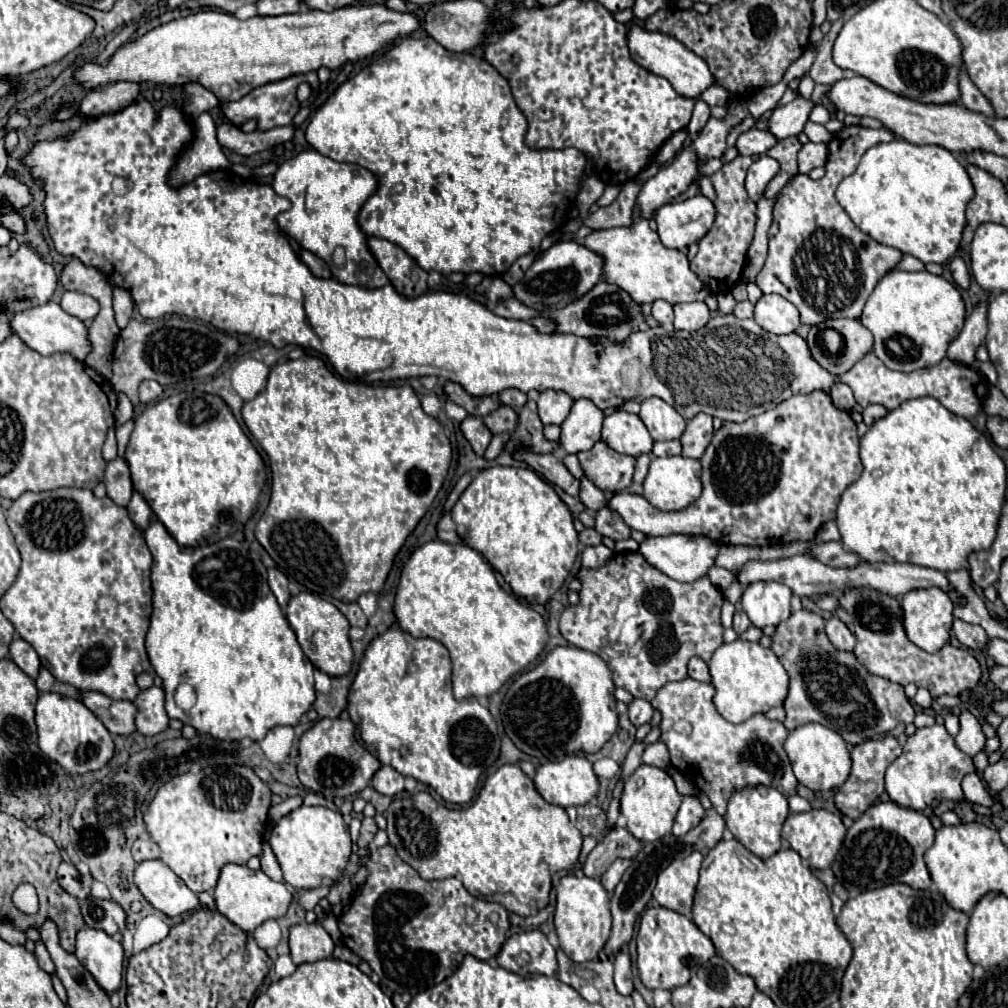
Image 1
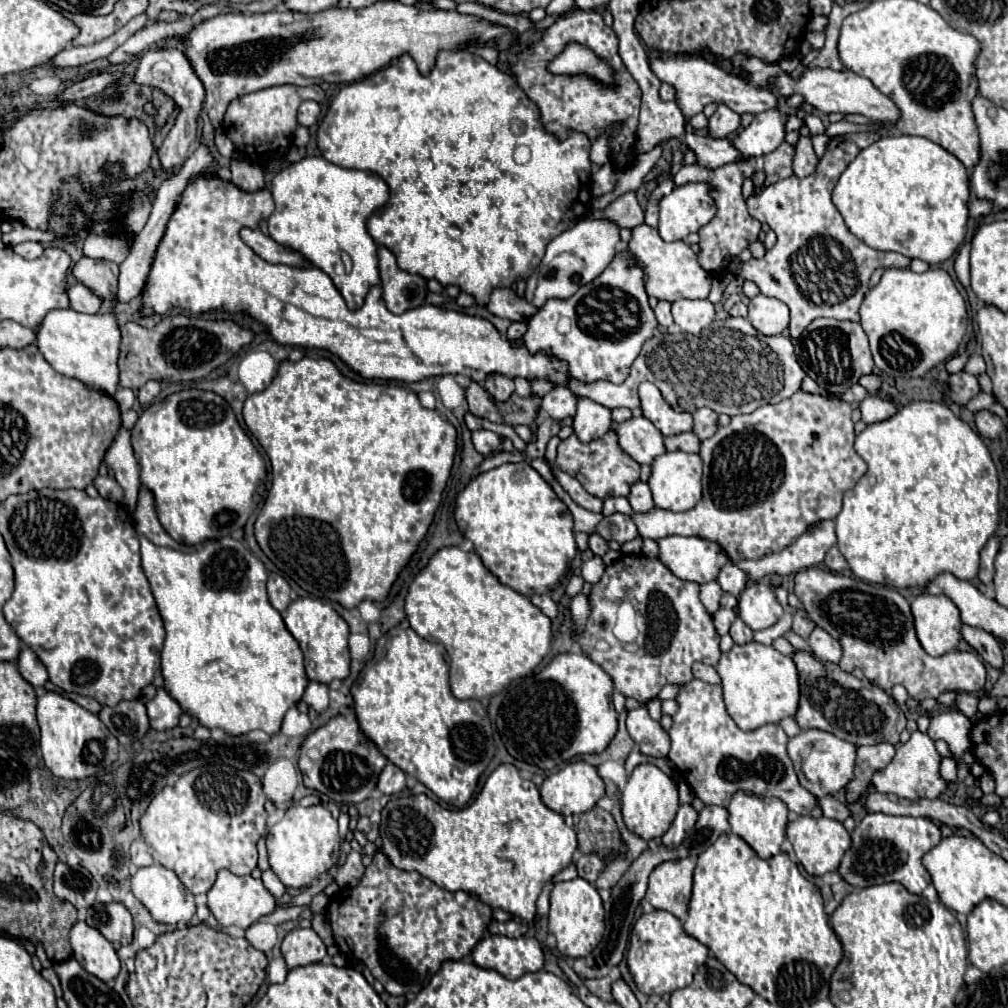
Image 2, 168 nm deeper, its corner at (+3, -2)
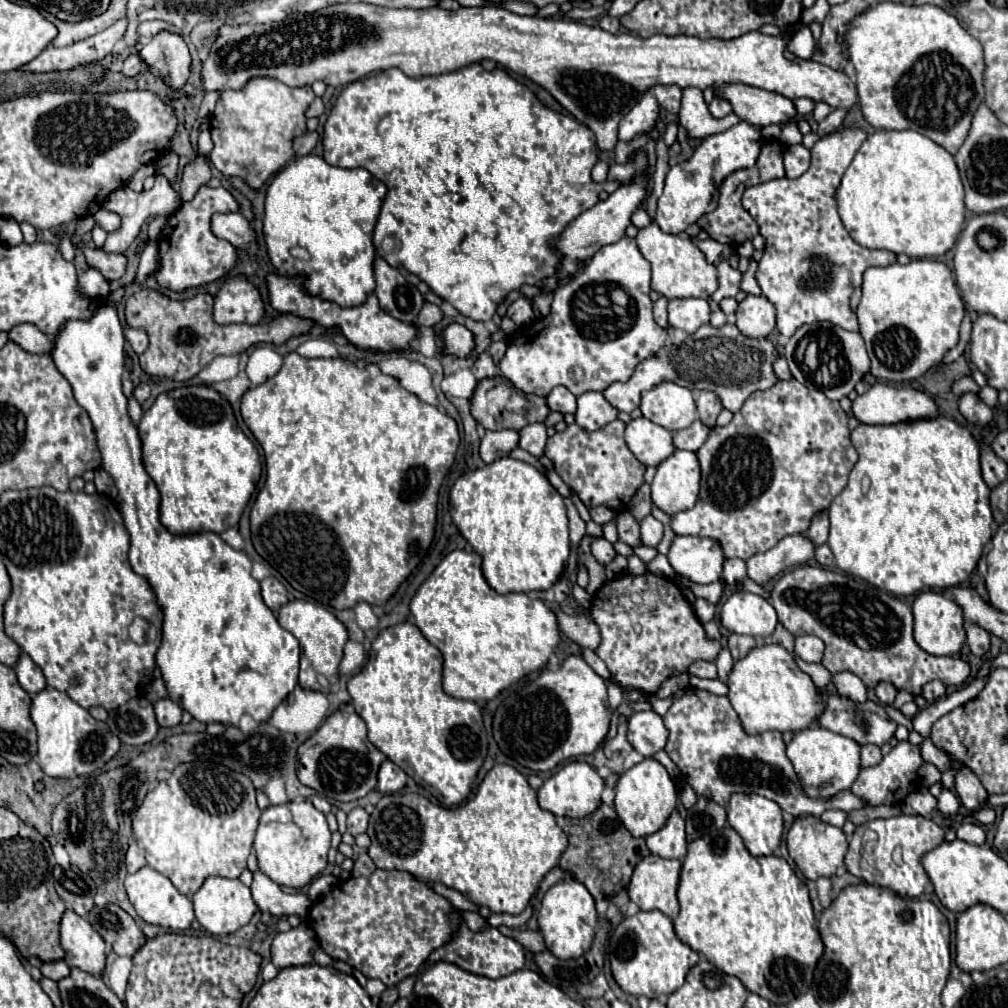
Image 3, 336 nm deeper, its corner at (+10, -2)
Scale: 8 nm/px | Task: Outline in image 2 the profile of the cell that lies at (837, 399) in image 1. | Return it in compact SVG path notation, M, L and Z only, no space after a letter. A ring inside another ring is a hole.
M853 385L853 387L851 387L845 395L841 395L841 397L843 397L847 403L853 403L853 401L859 403L859 401L863 401L867 395L869 395L869 393L867 393L861 385Z

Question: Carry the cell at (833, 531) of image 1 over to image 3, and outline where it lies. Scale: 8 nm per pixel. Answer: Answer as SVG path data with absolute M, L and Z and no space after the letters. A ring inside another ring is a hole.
M820 511L814 519L812 519L812 525L810 529L806 531L806 537L818 547L818 545L824 545L828 541L828 513L826 511Z

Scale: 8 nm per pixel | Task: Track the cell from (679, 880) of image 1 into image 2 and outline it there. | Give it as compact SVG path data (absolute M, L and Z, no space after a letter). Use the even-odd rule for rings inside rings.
M687 857L657 865L649 875L645 899L653 905L653 909L669 911L677 919L685 921L691 899L693 869L695 863Z

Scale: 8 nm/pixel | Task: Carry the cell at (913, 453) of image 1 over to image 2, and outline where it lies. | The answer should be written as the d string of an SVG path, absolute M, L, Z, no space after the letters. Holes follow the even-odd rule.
M915 401L905 405L897 415L893 415L887 421L871 423L863 433L857 435L855 439L855 451L863 461L867 463L867 473L859 479L859 483L845 491L843 495L843 509L837 515L837 547L843 553L843 557L849 563L849 569L853 571L855 577L869 581L869 583L879 583L879 585L889 585L895 589L905 589L905 587L925 587L931 583L939 573L953 573L957 579L973 579L979 571L979 551L985 547L989 537L995 533L997 523L999 523L999 479L997 479L997 469L995 463L989 455L987 445L979 439L977 433L971 431L967 423L963 423L955 413L943 405L943 403L933 403L933 401Z

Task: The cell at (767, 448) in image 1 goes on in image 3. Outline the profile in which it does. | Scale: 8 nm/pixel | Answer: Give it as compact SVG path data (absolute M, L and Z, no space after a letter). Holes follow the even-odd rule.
M796 379L778 381L772 389L752 395L744 407L734 413L730 425L714 427L710 431L696 455L702 469L700 497L692 509L672 515L670 527L676 535L716 539L728 559L738 557L744 561L772 549L788 535L804 533L810 527L812 517L828 509L832 499L846 487L848 475L858 461L858 453L850 443L848 419L840 403L830 401L818 389L804 387ZM758 425L776 427L776 433L758 429Z

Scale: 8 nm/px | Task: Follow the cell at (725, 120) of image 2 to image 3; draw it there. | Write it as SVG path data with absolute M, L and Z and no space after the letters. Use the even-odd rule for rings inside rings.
M714 99L714 101L710 103L710 113L712 113L712 117L722 119L722 117L726 117L728 113L732 113L732 107L730 107L730 103L726 103L726 101L722 101L722 99Z

